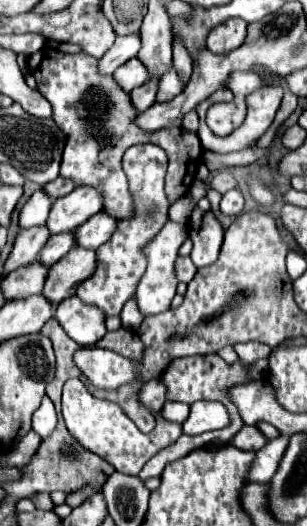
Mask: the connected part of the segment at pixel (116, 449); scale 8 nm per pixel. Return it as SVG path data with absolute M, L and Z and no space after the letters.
M69 379L63 387L63 419L67 423L67 429L71 435L89 451L97 453L99 457L105 457L115 469L119 461L135 461L135 449L145 449L145 435L137 429L137 425L123 413L123 409L107 399L97 399L89 393L87 385L81 379Z

